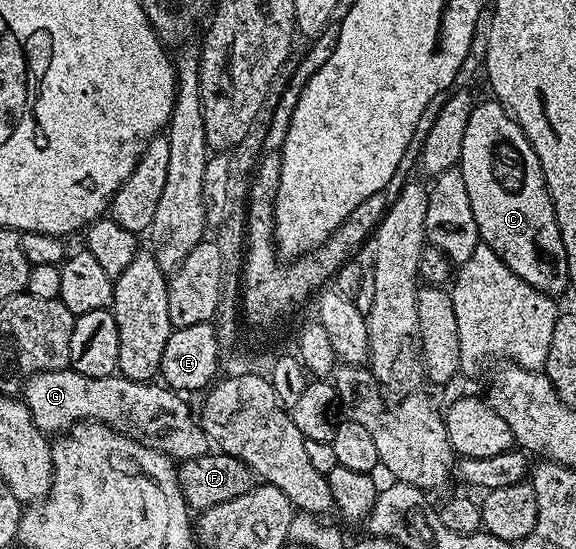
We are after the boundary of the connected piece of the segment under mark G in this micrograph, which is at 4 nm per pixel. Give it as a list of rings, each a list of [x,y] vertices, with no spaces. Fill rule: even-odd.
[[[67,366],[27,376],[23,384],[26,385],[20,393],[21,399],[41,432],[65,434],[83,422],[93,422],[106,424],[112,430],[155,448],[178,462],[211,451],[211,441],[202,429],[195,409],[193,412],[177,391],[161,383],[130,380],[121,374],[88,378]]]

